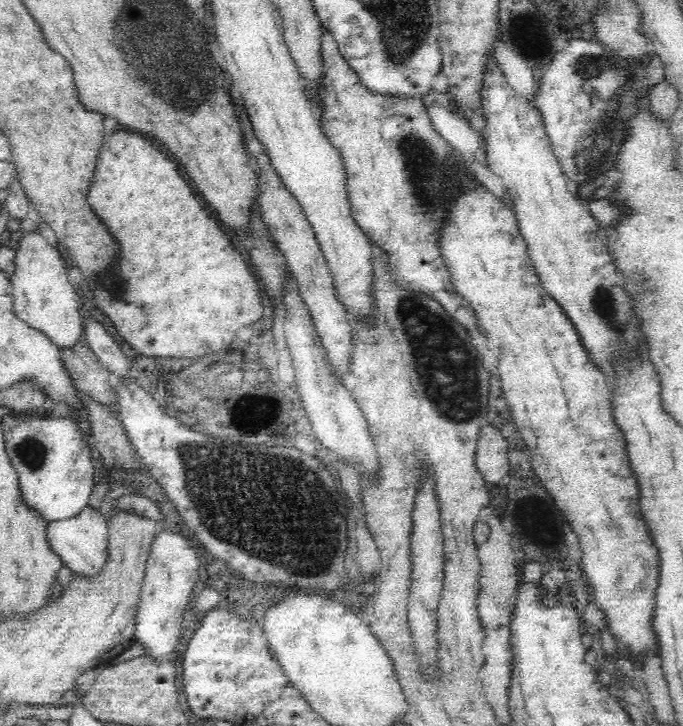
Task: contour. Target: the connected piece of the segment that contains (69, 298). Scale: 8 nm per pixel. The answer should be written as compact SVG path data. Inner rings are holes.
M26 230L19 235L15 250L15 266L11 274L14 310L36 330L44 331L58 348L72 346L83 338L83 322L77 292L68 281L68 265L60 254L57 243L50 244L40 230Z

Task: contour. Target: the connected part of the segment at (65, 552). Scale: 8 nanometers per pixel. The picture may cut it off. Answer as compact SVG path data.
M86 508L80 510L80 514L64 520L47 522L46 537L51 550L61 559L64 566L68 566L73 572L84 573L85 576L94 576L108 558L108 526L100 509Z

